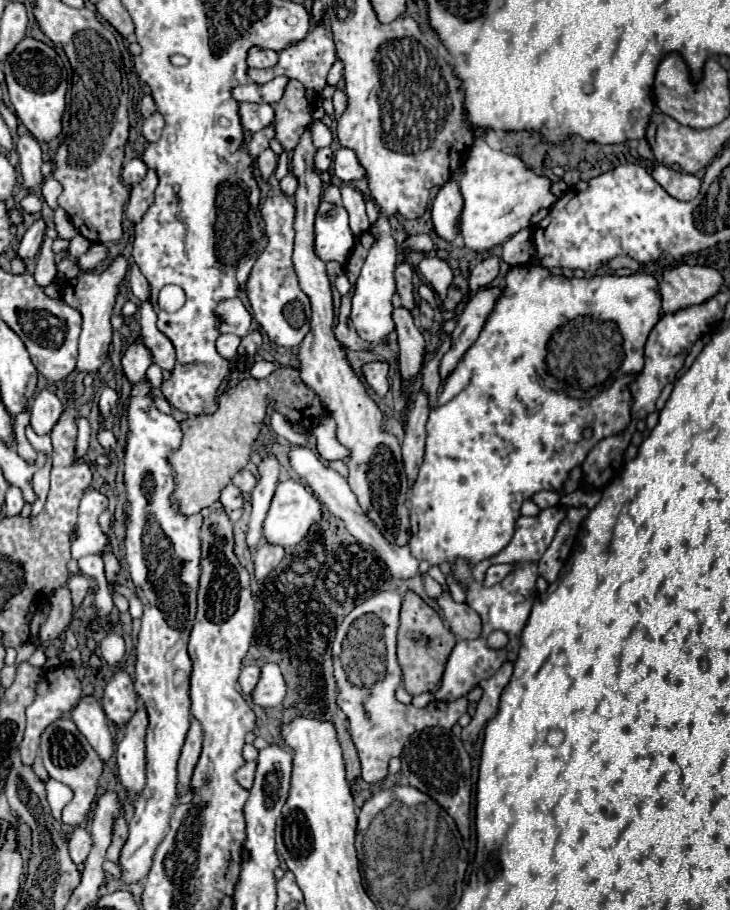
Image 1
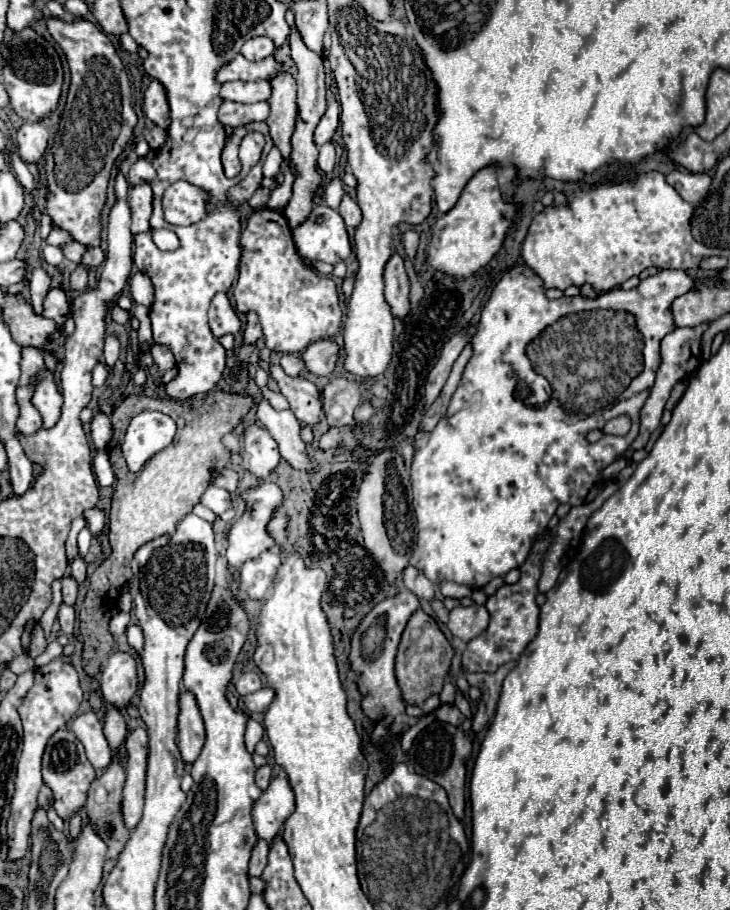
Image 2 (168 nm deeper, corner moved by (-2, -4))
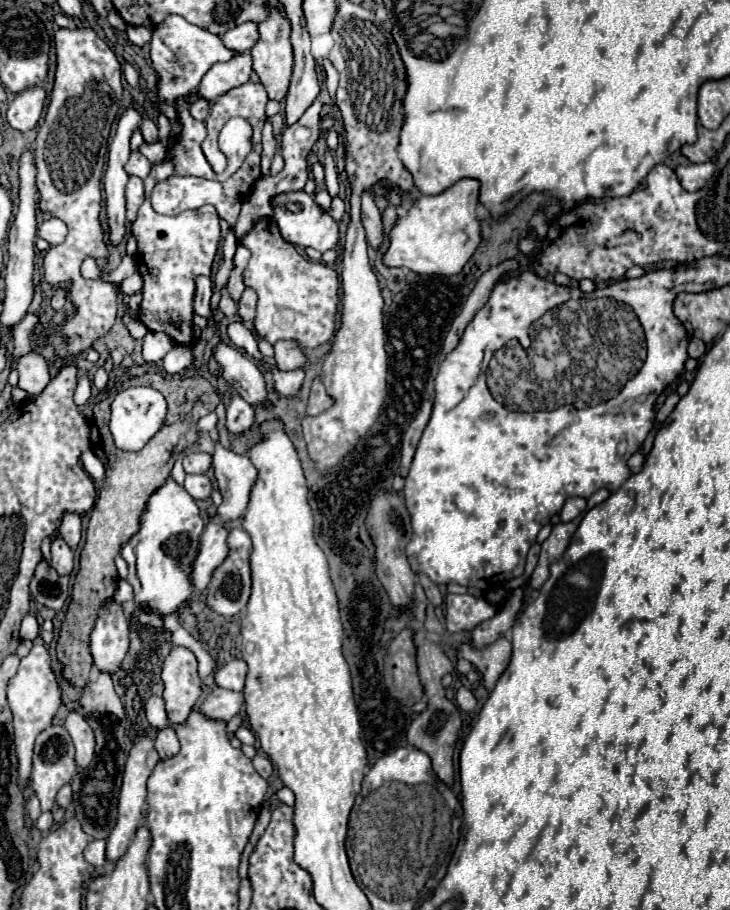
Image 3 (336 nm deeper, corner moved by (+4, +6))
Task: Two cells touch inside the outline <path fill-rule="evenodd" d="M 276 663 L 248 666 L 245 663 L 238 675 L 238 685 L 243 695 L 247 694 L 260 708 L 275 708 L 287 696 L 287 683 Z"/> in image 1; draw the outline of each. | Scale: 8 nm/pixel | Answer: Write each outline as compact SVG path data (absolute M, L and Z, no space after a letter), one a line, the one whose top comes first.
M245 663L243 665L237 680L239 689L241 689L241 693L243 693L243 695L251 694L260 679L260 674L260 664L257 663L257 666L248 666L248 663Z
M262 663L260 667L260 679L249 696L260 708L275 708L282 704L287 696L287 683L278 664Z

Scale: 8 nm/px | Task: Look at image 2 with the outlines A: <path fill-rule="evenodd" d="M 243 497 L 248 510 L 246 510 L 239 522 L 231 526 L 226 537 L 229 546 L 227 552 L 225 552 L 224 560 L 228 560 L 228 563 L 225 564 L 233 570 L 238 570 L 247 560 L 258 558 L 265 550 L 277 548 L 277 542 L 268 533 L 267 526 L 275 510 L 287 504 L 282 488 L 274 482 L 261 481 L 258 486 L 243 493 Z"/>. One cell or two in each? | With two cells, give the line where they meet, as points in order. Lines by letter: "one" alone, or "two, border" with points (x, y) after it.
A: one

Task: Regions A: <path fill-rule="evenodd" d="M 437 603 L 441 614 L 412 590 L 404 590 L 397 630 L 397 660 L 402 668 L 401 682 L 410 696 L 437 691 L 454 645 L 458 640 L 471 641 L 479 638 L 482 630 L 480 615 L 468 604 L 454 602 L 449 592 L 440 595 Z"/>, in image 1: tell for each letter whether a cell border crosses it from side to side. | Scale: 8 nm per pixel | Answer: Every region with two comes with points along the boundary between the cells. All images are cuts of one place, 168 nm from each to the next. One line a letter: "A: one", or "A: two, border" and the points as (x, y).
A: two, border (441, 613), (448, 628), (458, 639)

